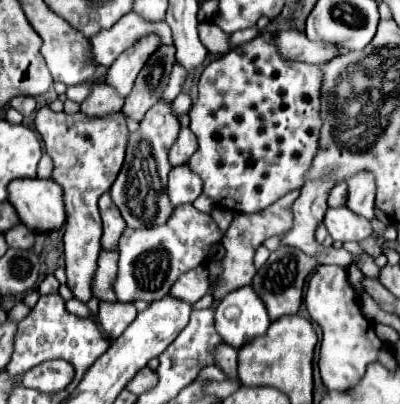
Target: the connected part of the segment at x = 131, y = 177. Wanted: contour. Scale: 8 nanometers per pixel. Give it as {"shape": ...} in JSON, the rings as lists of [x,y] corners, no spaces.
{"shape":[[[155,104],[145,118],[139,124],[139,132],[131,132],[127,140],[125,150],[125,164],[113,182],[109,194],[119,208],[123,220],[127,222],[127,228],[141,230],[163,224],[173,208],[167,200],[167,174],[171,170],[171,164],[167,160],[169,148],[175,144],[179,134],[179,120],[171,114],[169,104]]]}

